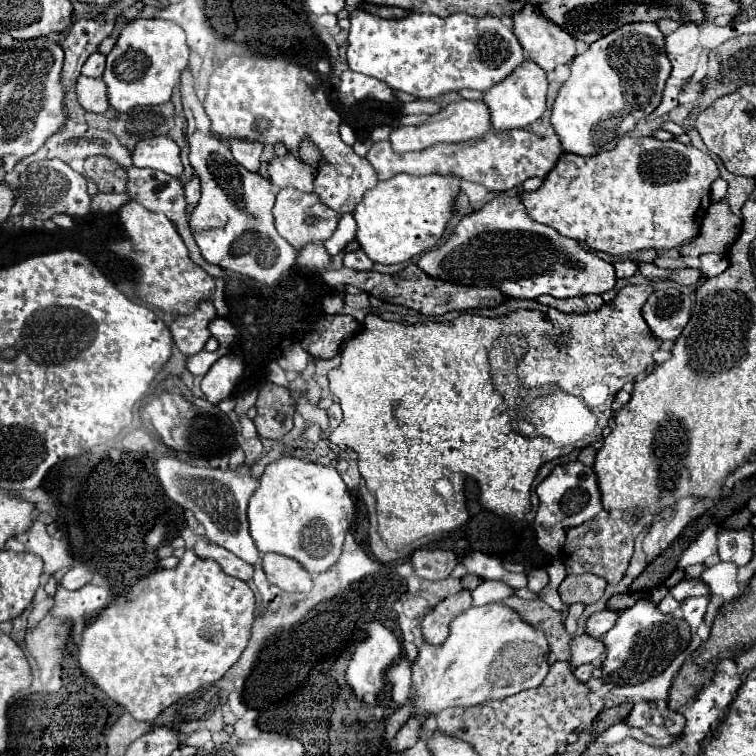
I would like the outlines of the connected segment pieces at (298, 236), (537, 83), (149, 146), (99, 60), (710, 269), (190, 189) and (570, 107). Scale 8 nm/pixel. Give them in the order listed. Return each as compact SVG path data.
M281 189L277 193L273 215L275 215L275 227L279 235L283 235L295 249L301 249L305 243L311 241L329 239L339 221L339 215L333 209L329 209L325 203L321 203L321 199L315 193L301 193L295 189Z
M527 61L525 67L517 67L517 71L509 75L509 79L485 91L483 103L489 109L491 127L495 131L511 131L519 127L529 127L545 111L545 93L547 93L547 75L545 71L541 71L541 67L535 67L533 61Z
M165 135L139 141L133 151L133 165L157 169L173 177L183 173L183 165L179 159L179 145Z
M93 53L87 61L85 61L85 65L83 65L83 75L87 75L87 77L101 77L103 75L103 71L105 71L105 55L103 53Z
M717 253L701 255L699 259L701 259L701 271L703 271L705 277L715 277L715 275L723 273L729 266L727 257L717 255Z
M193 177L187 185L185 185L185 197L187 197L187 205L195 207L199 201L199 179Z
M629 23L619 27L617 31L589 45L589 49L577 55L569 67L571 75L561 85L551 109L551 125L561 141L561 149L581 157L593 157L601 151L613 149L625 133L633 131L639 119L651 115L661 101L665 81L671 73L671 63L665 53L665 37L655 23Z

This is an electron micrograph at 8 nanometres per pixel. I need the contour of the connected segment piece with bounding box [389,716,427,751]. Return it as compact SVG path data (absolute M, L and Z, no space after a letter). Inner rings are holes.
M421 716L409 719L409 723L405 723L399 733L393 737L393 741L389 743L391 751L403 751L407 747L413 747L417 743L417 735L419 735L421 723L427 719L427 716Z

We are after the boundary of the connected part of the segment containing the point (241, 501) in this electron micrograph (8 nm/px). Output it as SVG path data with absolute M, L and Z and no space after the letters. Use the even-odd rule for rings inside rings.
M159 455L157 457L157 475L165 489L165 495L175 501L177 505L191 509L195 517L203 523L205 535L215 545L225 547L227 551L235 553L243 561L255 565L261 561L259 549L249 535L247 523L247 503L249 495L259 487L259 483L251 477L249 467L243 465L239 471L231 469L205 469L205 467L191 467L177 457Z

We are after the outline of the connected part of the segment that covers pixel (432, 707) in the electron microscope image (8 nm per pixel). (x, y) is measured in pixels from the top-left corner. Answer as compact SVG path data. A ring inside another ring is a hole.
M489 603L483 607L471 607L451 621L451 633L443 645L419 645L419 657L413 663L413 701L415 711L411 717L429 713L435 715L445 707L471 707L489 699L505 699L513 693L525 690L525 681L541 681L547 671L547 637L541 629L525 623L525 619L511 607L501 603ZM507 667L517 671L517 685L497 687L493 679L497 671Z

